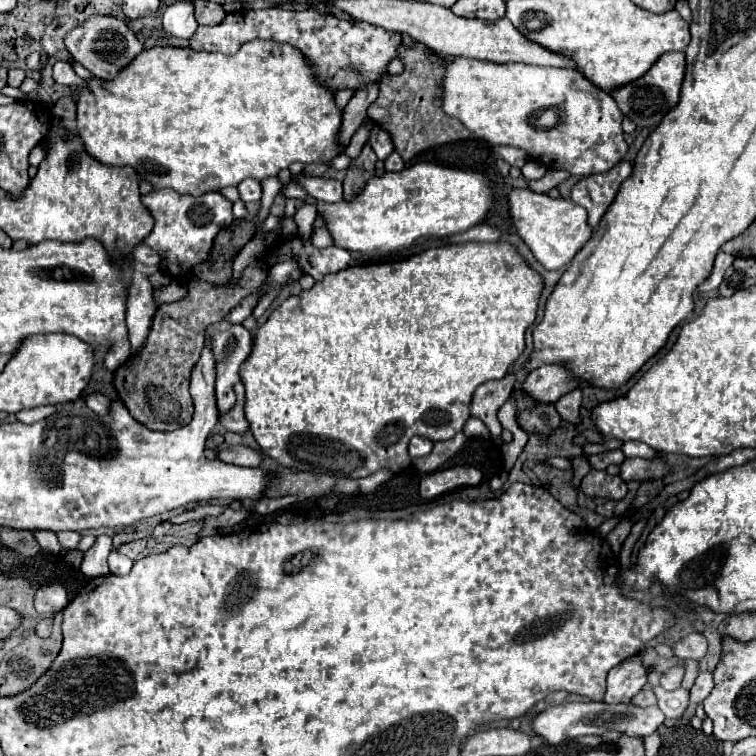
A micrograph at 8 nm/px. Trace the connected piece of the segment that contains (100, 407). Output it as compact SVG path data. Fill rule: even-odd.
M93 393L93 395L87 397L87 407L97 415L107 415L109 407L111 407L111 401L101 393Z

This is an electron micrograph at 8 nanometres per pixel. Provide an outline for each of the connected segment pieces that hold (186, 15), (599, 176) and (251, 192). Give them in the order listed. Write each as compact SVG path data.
M191 1L171 3L163 13L163 29L173 37L191 39L195 29L197 29L197 21L193 15Z
M619 161L605 173L593 173L579 179L571 189L571 201L581 205L589 213L589 225L595 229L613 203L621 183L631 175L633 165L629 161Z
M245 179L239 183L239 193L243 201L259 201L261 199L261 181L259 179Z

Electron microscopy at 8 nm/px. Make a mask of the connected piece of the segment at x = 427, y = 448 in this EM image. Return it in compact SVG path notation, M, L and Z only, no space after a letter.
M413 437L409 443L409 455L411 457L423 457L429 455L433 449L433 441L425 439L425 437Z

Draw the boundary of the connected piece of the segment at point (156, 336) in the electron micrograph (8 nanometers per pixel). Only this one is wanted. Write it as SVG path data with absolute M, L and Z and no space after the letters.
M253 261L233 285L211 285L199 277L193 277L189 281L187 297L157 307L145 347L115 371L117 393L141 425L151 431L175 431L191 421L193 401L189 395L189 377L203 351L205 329L211 323L223 321L225 315L239 305L241 299L253 293L265 277L267 267L263 261Z

